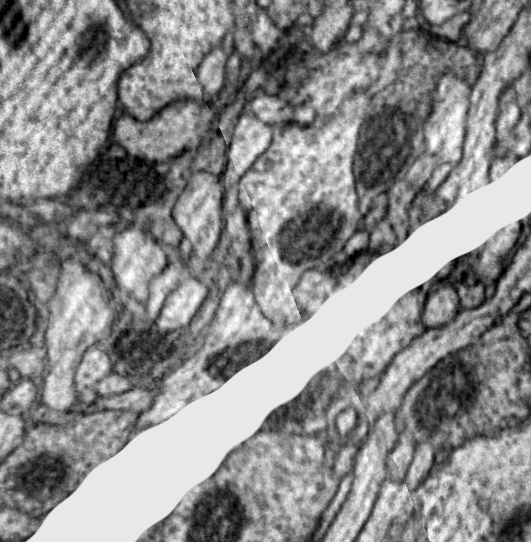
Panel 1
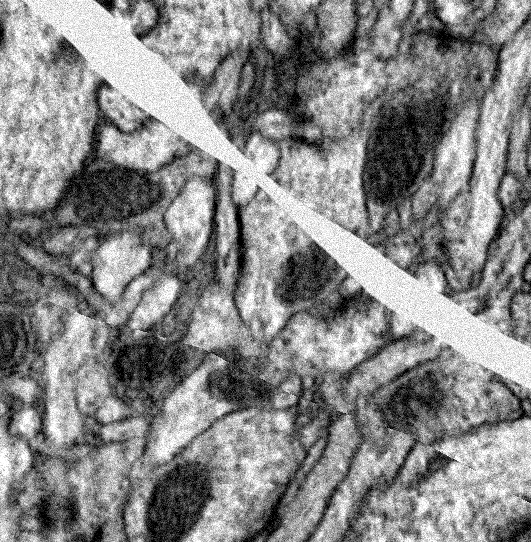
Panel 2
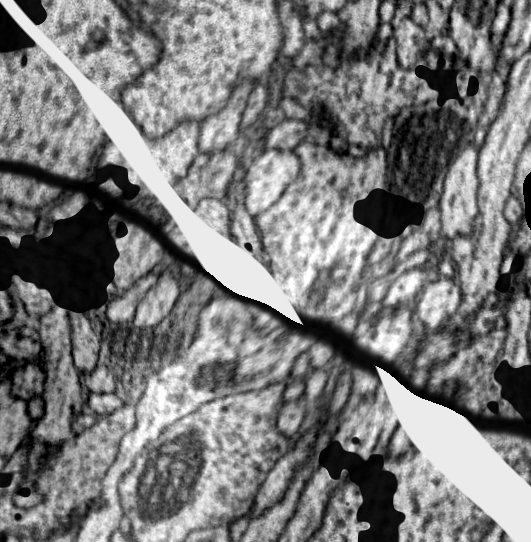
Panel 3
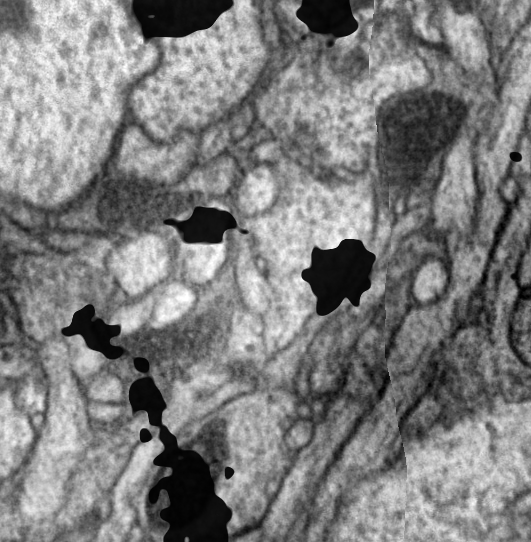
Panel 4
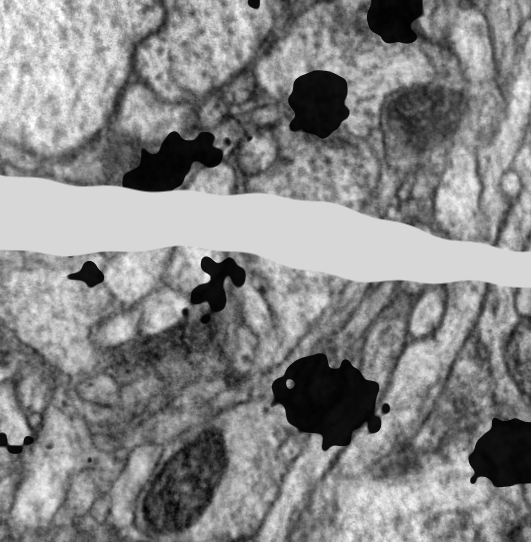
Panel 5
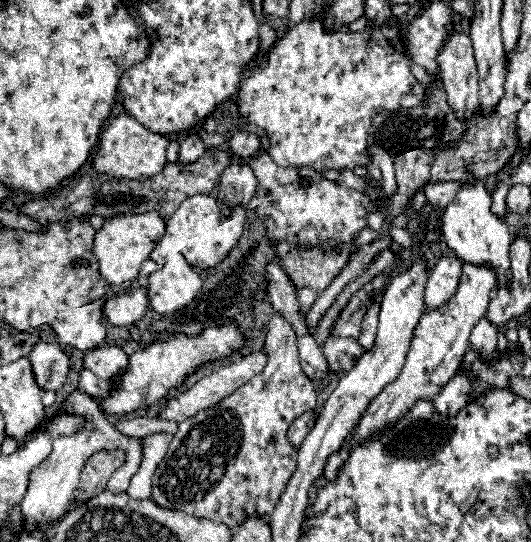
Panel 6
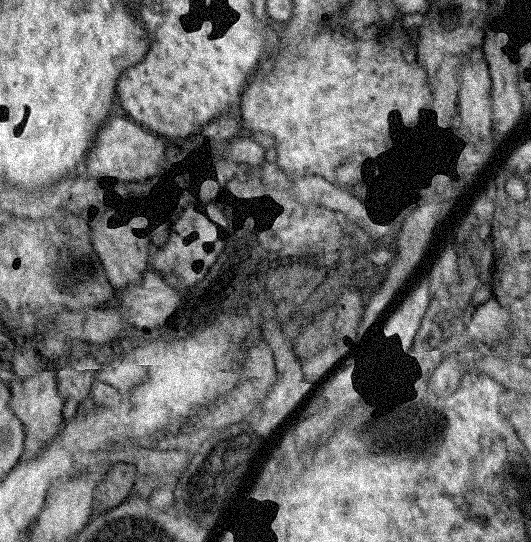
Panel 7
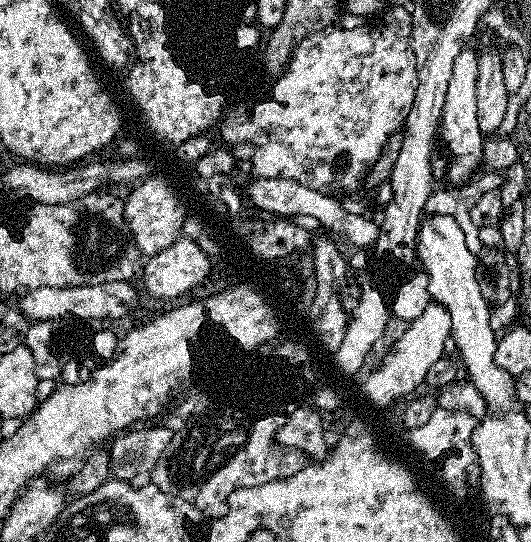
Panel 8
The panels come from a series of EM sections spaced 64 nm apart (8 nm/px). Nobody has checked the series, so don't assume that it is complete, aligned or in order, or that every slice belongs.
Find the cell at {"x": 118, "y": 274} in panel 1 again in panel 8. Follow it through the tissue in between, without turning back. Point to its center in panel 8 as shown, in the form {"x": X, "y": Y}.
{"x": 157, "y": 208}

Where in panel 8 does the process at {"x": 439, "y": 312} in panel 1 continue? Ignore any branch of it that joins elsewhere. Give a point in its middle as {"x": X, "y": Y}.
{"x": 412, "y": 298}

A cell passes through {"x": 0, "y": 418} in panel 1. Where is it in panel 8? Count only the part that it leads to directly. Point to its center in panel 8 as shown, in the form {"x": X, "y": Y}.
{"x": 11, "y": 386}

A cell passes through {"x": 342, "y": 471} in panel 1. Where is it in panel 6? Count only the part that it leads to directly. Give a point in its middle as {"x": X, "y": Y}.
{"x": 299, "y": 430}

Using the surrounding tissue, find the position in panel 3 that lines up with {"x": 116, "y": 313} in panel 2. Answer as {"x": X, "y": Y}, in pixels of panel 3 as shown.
{"x": 126, "y": 307}

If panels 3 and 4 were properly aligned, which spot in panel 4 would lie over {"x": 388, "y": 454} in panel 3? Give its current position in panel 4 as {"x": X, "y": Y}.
{"x": 397, "y": 471}

